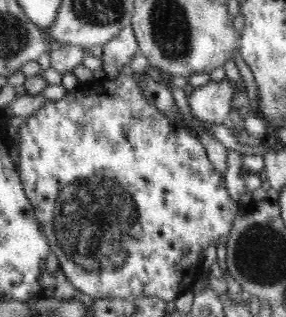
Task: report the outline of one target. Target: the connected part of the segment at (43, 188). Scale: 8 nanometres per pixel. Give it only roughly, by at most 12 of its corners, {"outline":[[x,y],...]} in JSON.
{"outline":[[152,65],[17,123],[77,292],[174,300],[239,203]]}

